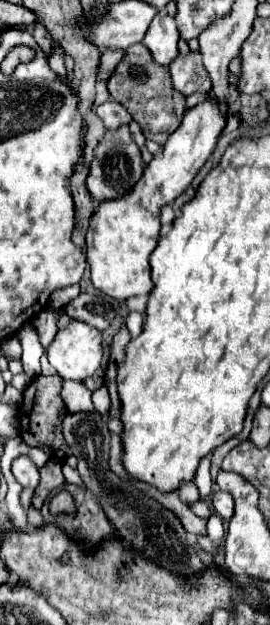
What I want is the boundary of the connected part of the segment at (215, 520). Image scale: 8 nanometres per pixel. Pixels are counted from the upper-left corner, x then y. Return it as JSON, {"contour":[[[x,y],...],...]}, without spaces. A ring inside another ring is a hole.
{"contour":[[[212,514],[212,516],[208,518],[208,538],[210,538],[214,544],[220,544],[222,538],[224,538],[224,526],[222,526],[222,520],[220,520],[216,514]]]}

